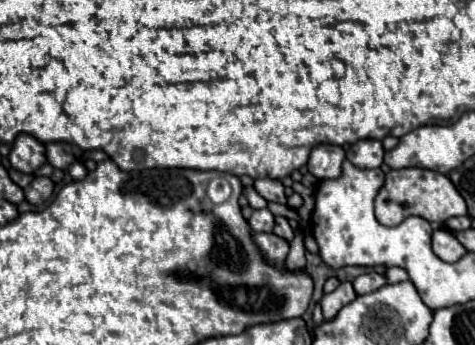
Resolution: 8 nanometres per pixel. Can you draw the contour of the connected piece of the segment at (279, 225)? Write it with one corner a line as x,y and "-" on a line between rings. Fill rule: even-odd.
275,217
275,229
273,229
273,233
279,235
279,237
283,237
283,239
287,239
287,241
291,241
293,235
295,235
285,217

